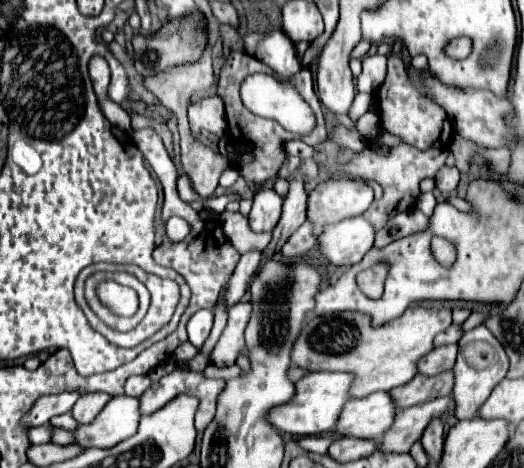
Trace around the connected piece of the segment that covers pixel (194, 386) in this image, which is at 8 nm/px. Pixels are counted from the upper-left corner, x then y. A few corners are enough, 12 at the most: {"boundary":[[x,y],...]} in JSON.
{"boundary":[[173,370],[141,396],[153,414],[179,394],[199,400],[195,428],[213,420],[225,382],[203,372]]}

